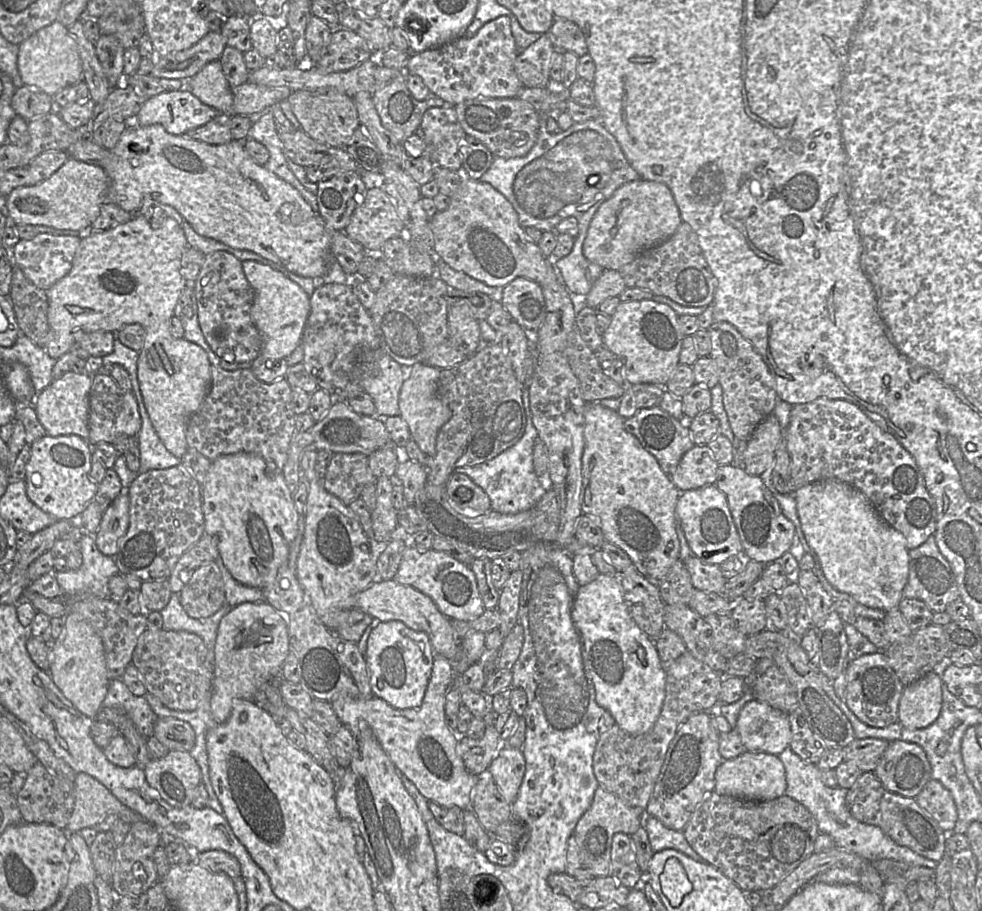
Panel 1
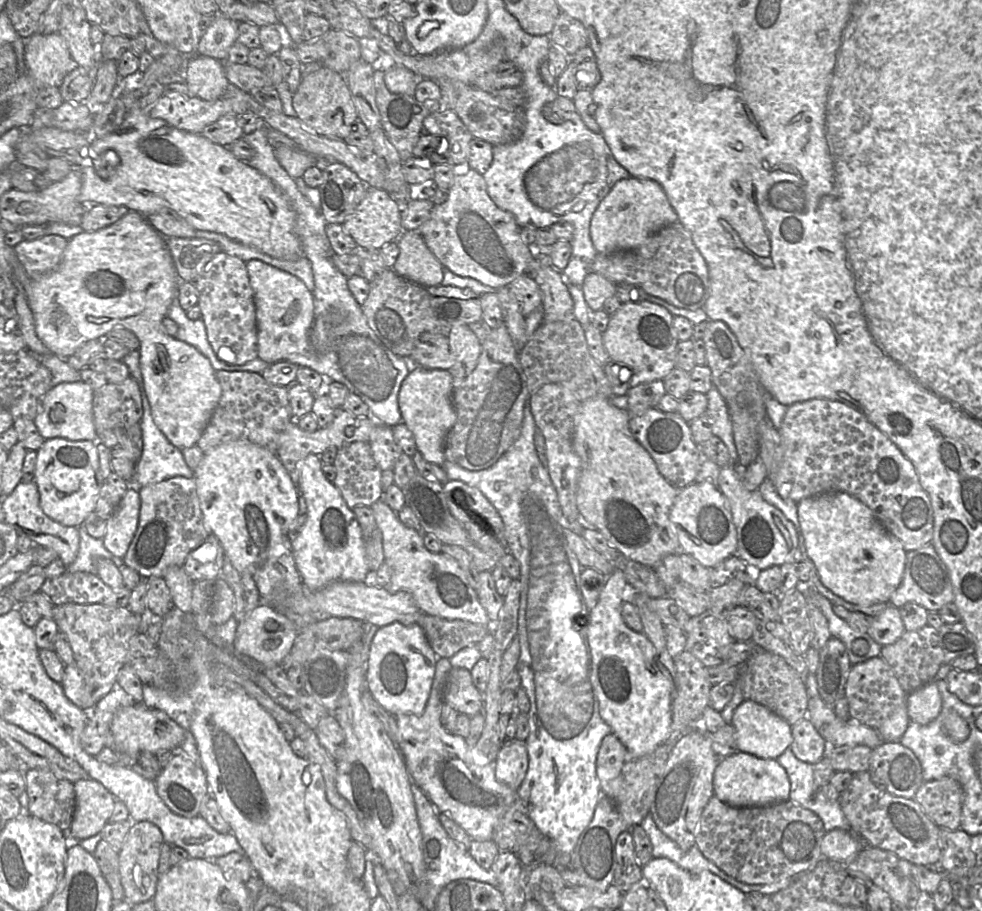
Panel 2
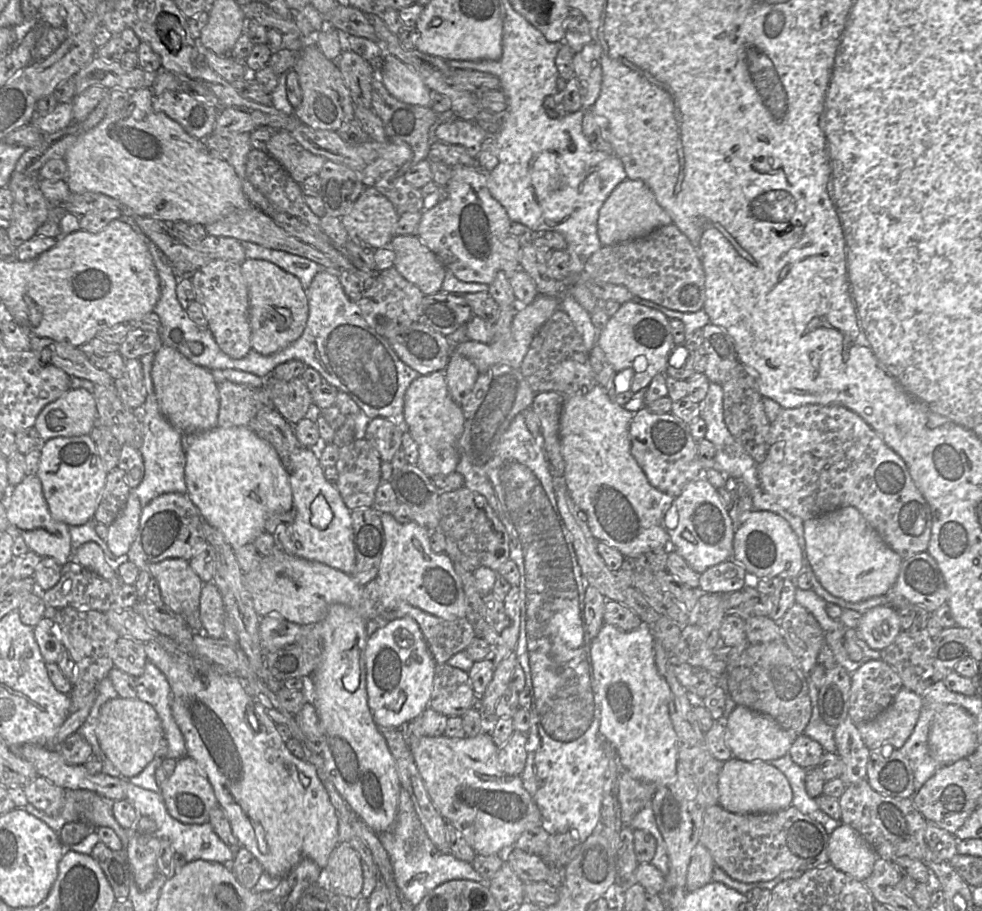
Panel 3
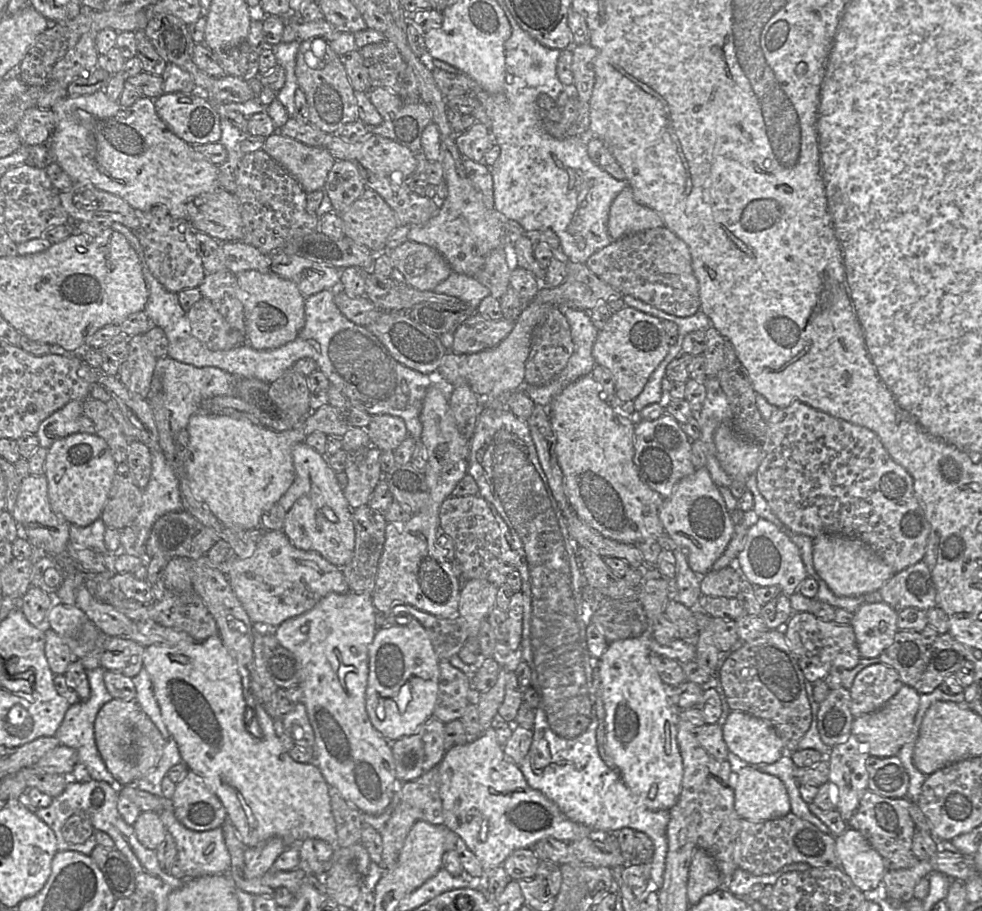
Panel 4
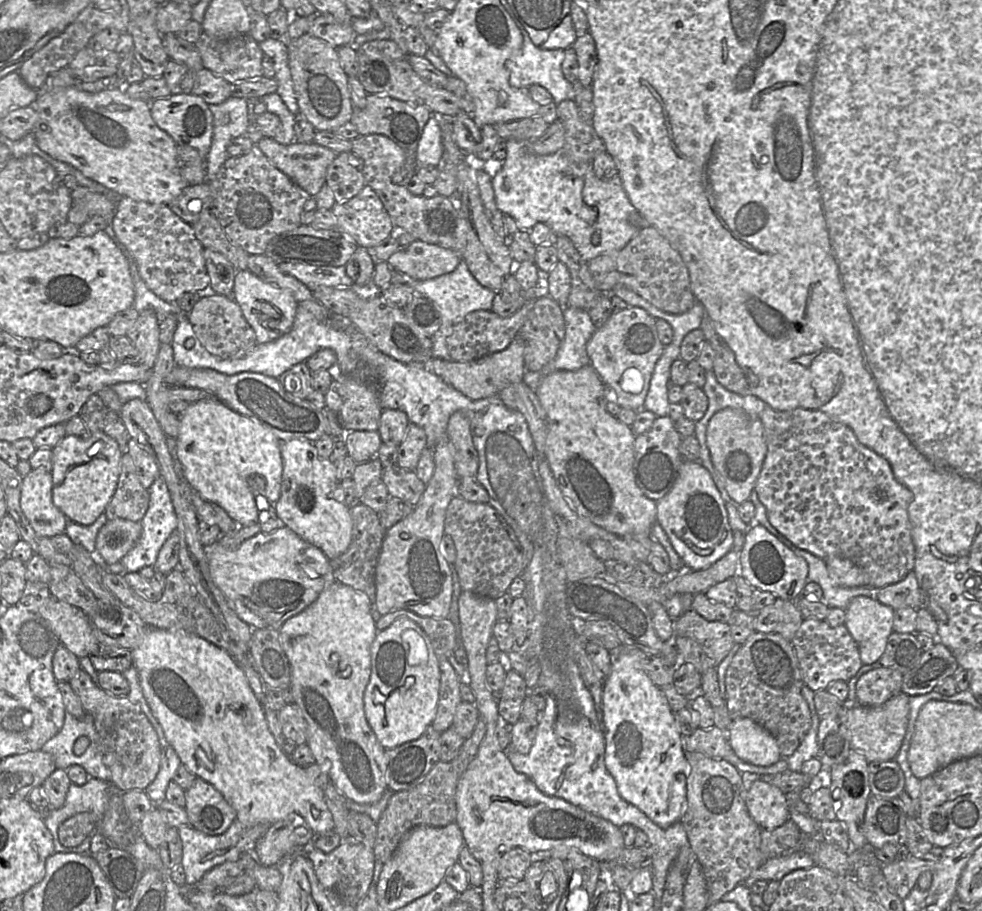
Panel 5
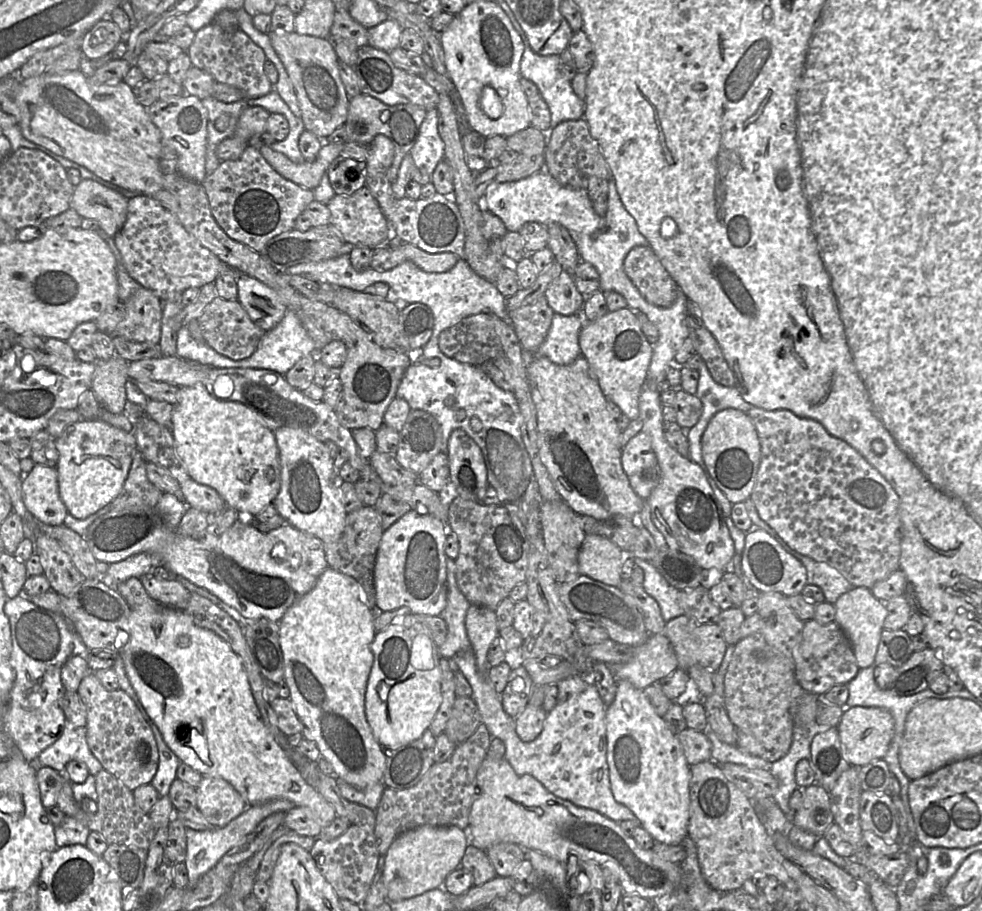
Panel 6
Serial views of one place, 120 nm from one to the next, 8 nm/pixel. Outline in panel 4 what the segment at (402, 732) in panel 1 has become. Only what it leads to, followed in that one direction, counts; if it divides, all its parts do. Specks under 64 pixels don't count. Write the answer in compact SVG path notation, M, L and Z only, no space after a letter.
M492 726L479 737L447 749L437 767L440 775L439 794L442 800L443 825L465 842L480 861L485 873L503 865L513 851L532 848L544 838L552 837L569 843L587 838L592 833L588 827L567 818L555 803L528 785L518 766L504 755L503 747L499 745L496 731Z

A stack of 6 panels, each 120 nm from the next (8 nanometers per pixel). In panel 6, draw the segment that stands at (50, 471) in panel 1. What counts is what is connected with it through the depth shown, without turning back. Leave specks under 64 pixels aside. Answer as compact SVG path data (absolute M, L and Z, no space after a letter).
M85 420L72 424L55 439L58 451L58 487L59 495L70 515L76 519L85 519L110 504L121 492L129 474L132 460L138 451L133 434L114 427L101 420Z

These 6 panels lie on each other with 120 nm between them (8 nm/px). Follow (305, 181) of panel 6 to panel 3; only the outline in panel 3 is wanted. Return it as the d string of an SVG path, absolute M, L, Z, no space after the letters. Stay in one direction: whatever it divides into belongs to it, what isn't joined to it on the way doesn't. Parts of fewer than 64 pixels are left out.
M275 132L267 143L267 152L279 162L299 184L311 175L319 174L324 157L306 150L290 133Z

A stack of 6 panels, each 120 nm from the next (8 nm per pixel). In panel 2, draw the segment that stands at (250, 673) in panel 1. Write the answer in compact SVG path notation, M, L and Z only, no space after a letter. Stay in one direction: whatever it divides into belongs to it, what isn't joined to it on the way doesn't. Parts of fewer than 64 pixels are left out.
M258 605L242 621L237 623L233 651L249 656L265 665L282 665L290 652L297 631L293 623L282 613L268 605Z

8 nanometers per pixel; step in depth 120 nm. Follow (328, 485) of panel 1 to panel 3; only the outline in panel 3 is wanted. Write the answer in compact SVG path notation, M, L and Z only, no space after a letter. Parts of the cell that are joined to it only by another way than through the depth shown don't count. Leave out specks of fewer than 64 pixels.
M364 437L339 447L335 487L350 511L372 507L381 482L381 463L378 451Z

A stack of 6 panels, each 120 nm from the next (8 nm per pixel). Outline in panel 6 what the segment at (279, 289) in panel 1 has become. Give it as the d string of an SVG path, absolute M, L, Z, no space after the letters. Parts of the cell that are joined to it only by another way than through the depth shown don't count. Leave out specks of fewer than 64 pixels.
M243 273L238 276L237 287L237 300L263 332L273 329L283 319L288 308L273 289Z

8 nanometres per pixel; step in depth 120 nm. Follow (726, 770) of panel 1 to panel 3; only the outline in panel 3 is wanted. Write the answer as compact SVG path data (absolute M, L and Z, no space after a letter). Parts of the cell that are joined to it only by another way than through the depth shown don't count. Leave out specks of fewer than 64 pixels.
M735 757L723 763L718 780L719 804L736 814L772 813L792 804L792 789L785 775L762 760L742 761Z

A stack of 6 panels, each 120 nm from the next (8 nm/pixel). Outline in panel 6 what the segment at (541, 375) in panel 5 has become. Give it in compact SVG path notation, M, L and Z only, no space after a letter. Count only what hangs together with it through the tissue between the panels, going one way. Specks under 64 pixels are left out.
M555 313L546 339L537 351L522 351L524 366L536 357L546 357L558 365L573 363L581 355L579 334L585 322L582 313L568 316Z

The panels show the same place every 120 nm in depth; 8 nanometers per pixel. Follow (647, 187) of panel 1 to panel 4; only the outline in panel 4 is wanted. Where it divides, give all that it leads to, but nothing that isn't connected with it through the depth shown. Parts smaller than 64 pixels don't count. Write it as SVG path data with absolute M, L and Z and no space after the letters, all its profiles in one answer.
M630 185L615 197L610 206L608 232L614 240L663 226L664 221L658 212L634 199Z

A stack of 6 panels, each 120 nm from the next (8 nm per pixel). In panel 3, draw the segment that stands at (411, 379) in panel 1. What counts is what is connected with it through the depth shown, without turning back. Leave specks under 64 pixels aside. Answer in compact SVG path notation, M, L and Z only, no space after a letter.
M445 371L420 375L410 384L404 397L404 418L418 445L417 466L428 477L455 472L461 458L458 441L464 430L464 415L449 393Z

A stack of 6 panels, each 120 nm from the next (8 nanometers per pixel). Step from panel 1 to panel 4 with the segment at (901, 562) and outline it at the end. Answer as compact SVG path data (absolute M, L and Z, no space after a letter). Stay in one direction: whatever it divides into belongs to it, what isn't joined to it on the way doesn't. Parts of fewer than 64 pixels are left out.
M823 534L813 539L813 564L818 575L837 596L853 597L878 591L895 574L869 546L860 539Z

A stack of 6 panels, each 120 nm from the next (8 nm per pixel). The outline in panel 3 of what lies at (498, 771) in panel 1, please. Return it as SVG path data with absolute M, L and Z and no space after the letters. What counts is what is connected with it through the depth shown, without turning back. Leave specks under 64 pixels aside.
M516 732L499 747L498 764L502 772L510 776L521 776L527 760L526 744L528 734Z

